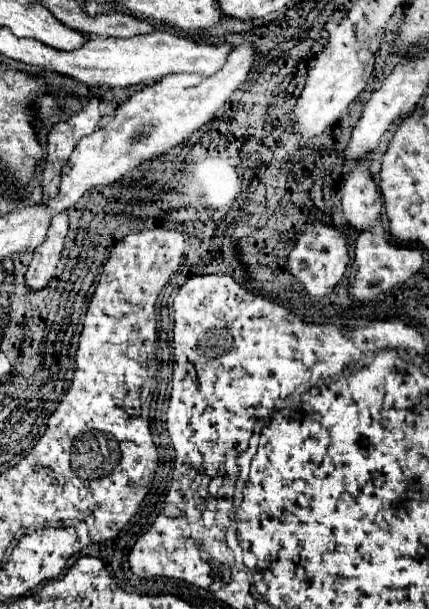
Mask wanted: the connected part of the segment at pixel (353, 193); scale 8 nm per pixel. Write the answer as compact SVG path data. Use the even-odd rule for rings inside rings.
M366 160L358 162L344 178L342 210L358 232L364 232L382 214L382 198Z

